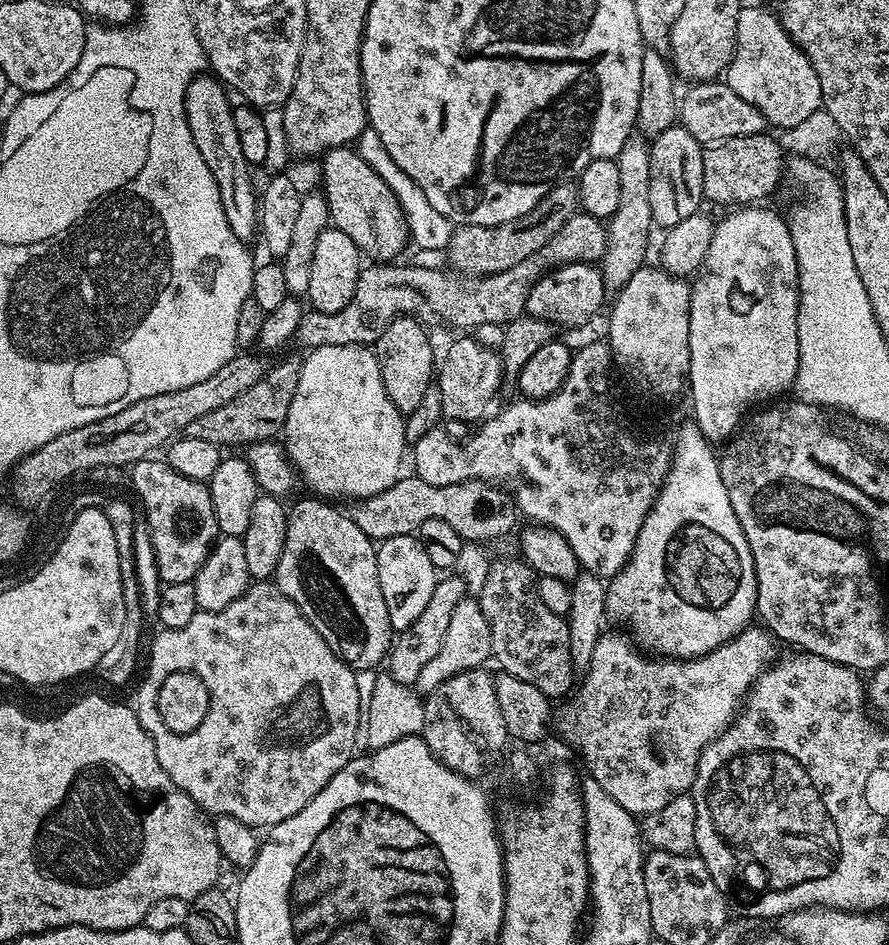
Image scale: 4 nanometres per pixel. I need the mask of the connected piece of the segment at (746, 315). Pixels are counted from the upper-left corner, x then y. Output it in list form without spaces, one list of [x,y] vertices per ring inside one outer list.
[[[740,206],[724,221],[719,221],[714,230],[714,238],[710,238],[710,248],[706,250],[704,267],[691,281],[692,297],[690,298],[690,366],[688,367],[687,391],[692,391],[692,412],[698,430],[709,442],[724,442],[741,427],[742,421],[749,415],[748,408],[755,409],[765,402],[775,401],[785,391],[791,389],[798,368],[798,302],[800,290],[796,286],[796,255],[794,242],[788,229],[789,221],[784,220],[776,212],[764,208],[768,206]]]

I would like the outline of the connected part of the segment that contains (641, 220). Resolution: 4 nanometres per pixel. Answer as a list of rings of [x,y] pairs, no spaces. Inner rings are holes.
[[[633,134],[616,155],[616,169],[619,175],[619,201],[616,203],[614,214],[607,221],[608,241],[604,257],[598,262],[600,273],[603,275],[604,289],[607,293],[615,294],[633,275],[645,265],[648,256],[648,231],[654,228],[650,214],[650,144],[643,135]]]

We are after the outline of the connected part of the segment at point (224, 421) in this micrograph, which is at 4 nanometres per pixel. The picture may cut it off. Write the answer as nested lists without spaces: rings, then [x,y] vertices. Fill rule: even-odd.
[[[297,359],[284,360],[277,368],[276,365],[269,367],[262,382],[250,386],[246,394],[238,394],[238,398],[226,402],[226,406],[218,406],[218,410],[210,410],[210,414],[201,414],[186,426],[183,435],[221,446],[227,444],[247,446],[279,437],[286,422],[286,414],[290,410],[290,402],[294,402],[294,390],[298,390],[300,365],[301,361]]]

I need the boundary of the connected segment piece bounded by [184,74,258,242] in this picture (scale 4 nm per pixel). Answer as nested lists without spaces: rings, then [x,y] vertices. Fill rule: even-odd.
[[[215,75],[195,76],[184,92],[184,113],[194,138],[194,146],[198,146],[202,162],[206,162],[206,166],[210,166],[210,174],[214,174],[226,222],[239,240],[248,242],[258,232],[258,192],[255,187],[252,189],[252,176],[248,173],[251,172],[250,166],[242,155],[238,132],[234,130],[234,104],[228,101],[227,95],[229,93],[225,85]]]

